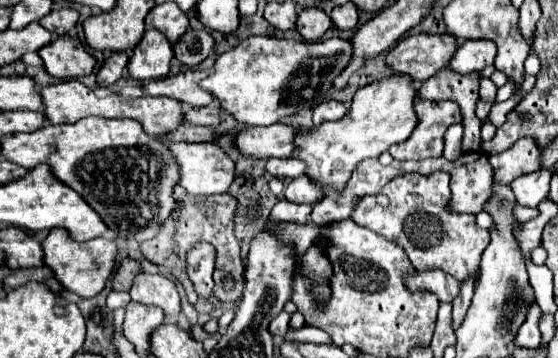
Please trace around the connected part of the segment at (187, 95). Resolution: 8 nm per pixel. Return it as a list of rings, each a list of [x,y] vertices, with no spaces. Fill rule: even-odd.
[[[188,72],[148,82],[142,86],[142,90],[148,96],[168,96],[178,102],[190,104],[194,108],[208,106],[214,102],[214,96],[208,94],[206,90],[202,90],[196,82],[192,82],[192,74],[188,74]]]

